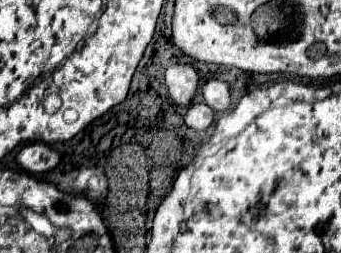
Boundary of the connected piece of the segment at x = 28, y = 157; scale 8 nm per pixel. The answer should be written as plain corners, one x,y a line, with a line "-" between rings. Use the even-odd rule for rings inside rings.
29,144
21,148
21,152
17,154
19,166
31,174
53,170
59,164
59,160
61,160
61,154
47,144

